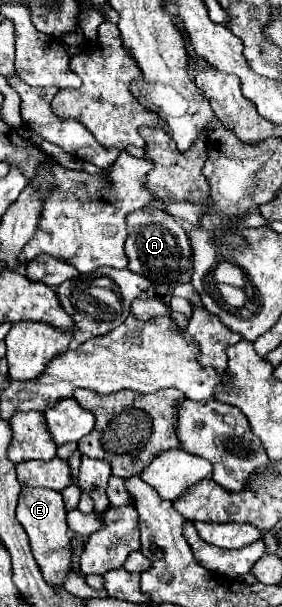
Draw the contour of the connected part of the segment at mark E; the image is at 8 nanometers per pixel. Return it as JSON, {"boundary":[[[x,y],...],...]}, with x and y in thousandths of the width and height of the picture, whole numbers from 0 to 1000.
{"boundary":[[[74,801],[74,817],[67,817],[67,834],[60,834],[60,857],[89,870],[117,916],[160,949],[167,959],[216,965],[230,956],[230,946],[252,936],[252,876],[230,857],[230,830],[223,817],[202,807],[181,804],[131,804],[131,801]]]}

